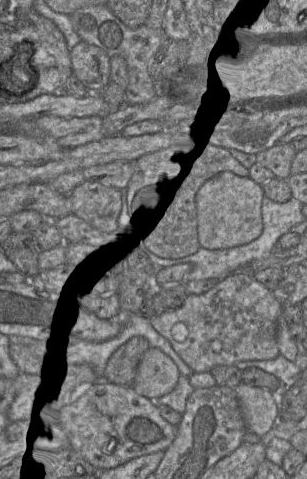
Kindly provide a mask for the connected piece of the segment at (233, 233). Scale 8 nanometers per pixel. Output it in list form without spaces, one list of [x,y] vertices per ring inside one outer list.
[[[223,172],[212,179],[197,197],[198,240],[201,248],[228,249],[248,244],[263,231],[261,215],[264,193],[262,186],[250,177]]]

